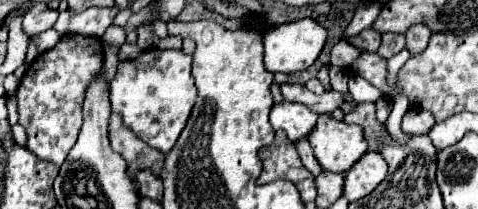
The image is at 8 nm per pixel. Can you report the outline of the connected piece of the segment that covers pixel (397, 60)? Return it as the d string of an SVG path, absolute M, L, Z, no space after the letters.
M403 48L401 52L397 52L391 60L389 60L389 66L387 66L387 70L389 70L389 76L387 76L387 80L389 80L389 84L393 86L395 84L395 80L397 80L397 72L399 72L399 68L409 60L409 52L407 52L407 48Z

